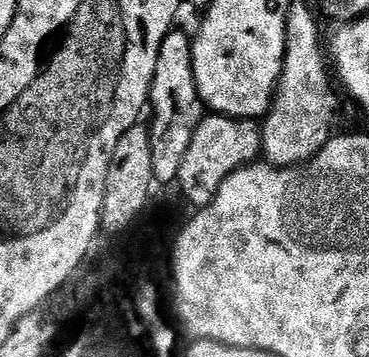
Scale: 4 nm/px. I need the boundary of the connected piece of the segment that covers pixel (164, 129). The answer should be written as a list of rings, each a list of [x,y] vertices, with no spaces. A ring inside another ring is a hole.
[[[181,28],[170,31],[170,35],[160,44],[160,56],[156,60],[156,72],[150,89],[149,109],[154,109],[154,119],[148,122],[152,136],[152,170],[155,183],[177,183],[180,164],[184,164],[184,152],[188,152],[188,144],[192,144],[192,136],[196,136],[196,128],[202,123],[204,117],[204,103],[196,76],[194,75],[194,44],[191,35],[185,34]]]

